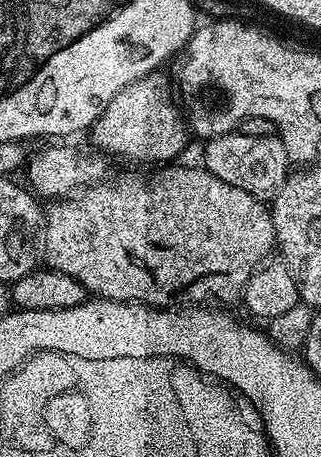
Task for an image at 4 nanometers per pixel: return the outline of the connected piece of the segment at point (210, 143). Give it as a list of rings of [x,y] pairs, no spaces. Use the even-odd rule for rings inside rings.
[[[234,130],[204,141],[203,147],[205,147],[203,167],[207,171],[215,174],[215,178],[223,178],[223,182],[239,186],[239,190],[247,190],[247,194],[258,198],[276,196],[291,172],[289,155],[280,135],[251,138],[251,134]]]

